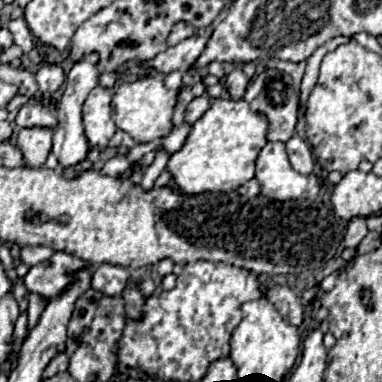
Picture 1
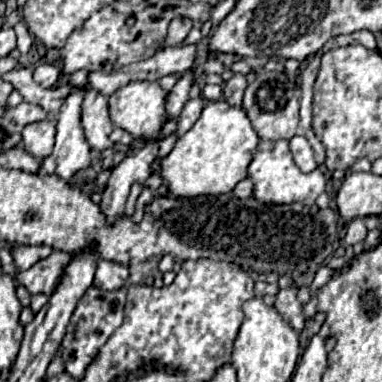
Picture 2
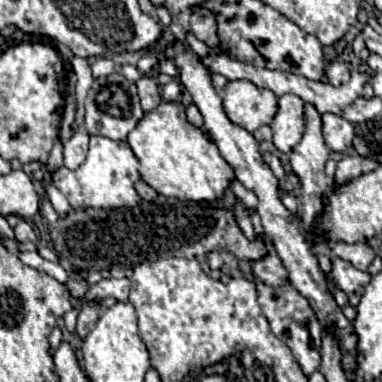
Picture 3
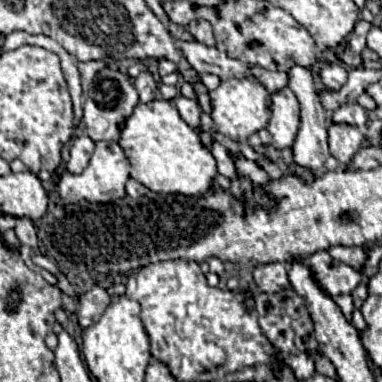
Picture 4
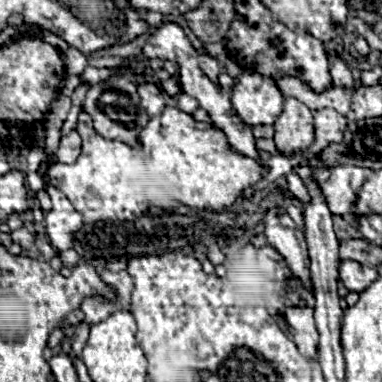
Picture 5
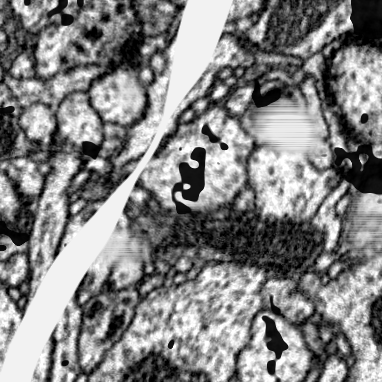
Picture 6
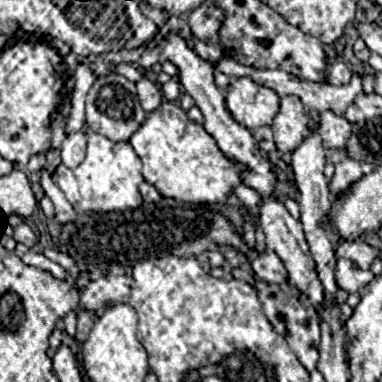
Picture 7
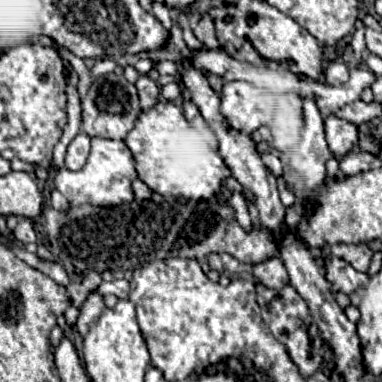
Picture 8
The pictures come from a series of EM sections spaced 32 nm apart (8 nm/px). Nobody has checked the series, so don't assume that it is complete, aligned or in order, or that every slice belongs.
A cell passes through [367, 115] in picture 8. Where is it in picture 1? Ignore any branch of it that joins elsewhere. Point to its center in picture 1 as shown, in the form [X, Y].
[31, 116]

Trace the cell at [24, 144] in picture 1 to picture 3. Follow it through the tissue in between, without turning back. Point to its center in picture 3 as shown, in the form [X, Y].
[338, 133]

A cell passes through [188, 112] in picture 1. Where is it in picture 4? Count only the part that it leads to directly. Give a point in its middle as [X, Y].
[189, 110]

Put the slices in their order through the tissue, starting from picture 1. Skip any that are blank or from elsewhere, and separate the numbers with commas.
1, 4, 2, 8, 3, 7, 6, 5

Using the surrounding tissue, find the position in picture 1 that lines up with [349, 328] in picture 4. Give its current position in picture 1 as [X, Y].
[32, 328]

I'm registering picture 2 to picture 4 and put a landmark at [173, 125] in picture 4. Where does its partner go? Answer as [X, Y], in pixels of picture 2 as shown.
[208, 125]

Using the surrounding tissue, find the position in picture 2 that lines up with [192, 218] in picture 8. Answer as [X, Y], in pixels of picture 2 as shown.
[189, 218]

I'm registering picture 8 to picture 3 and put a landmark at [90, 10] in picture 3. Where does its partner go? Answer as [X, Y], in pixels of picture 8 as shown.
[90, 10]

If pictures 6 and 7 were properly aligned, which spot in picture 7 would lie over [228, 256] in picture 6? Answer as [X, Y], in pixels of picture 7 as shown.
[174, 247]

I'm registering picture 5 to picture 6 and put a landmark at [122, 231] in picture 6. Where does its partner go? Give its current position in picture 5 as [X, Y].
[271, 226]

